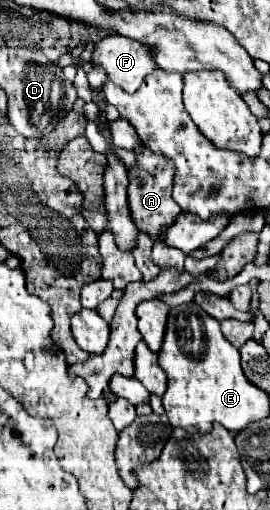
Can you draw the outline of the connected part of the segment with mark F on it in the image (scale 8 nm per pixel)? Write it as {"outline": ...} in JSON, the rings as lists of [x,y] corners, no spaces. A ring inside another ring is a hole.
{"outline":[[[108,35],[96,43],[92,65],[106,73],[108,81],[134,93],[142,79],[156,69],[150,49],[122,35]]]}

